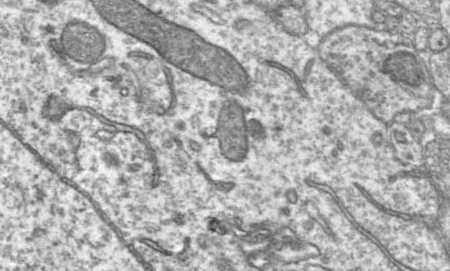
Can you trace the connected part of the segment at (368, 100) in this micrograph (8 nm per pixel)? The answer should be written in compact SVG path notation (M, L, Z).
M362 26L339 28L320 42L317 53L325 65L386 124L397 114L417 112L431 104L433 87L427 68L428 52L418 52L411 36Z

